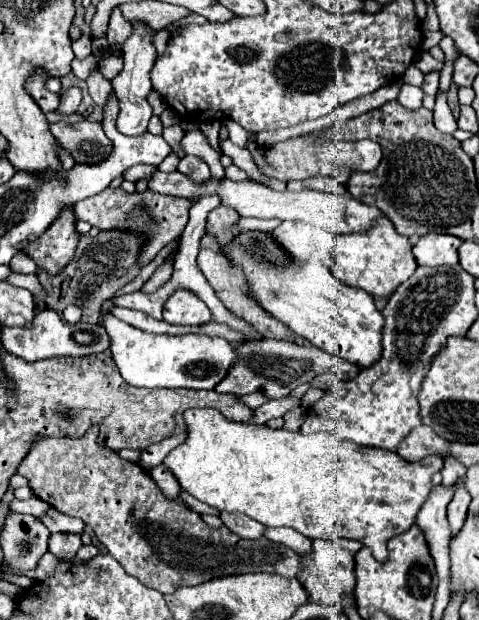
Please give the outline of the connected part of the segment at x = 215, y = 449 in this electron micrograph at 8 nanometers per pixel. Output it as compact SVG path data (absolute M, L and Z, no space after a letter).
M189 408L185 410L185 422L187 422L187 440L177 446L175 450L171 450L167 454L167 458L163 460L163 464L173 472L173 476L177 478L177 482L191 494L195 496L197 500L209 504L209 506L215 506L217 510L227 510L227 512L239 512L239 514L245 514L265 526L289 526L293 530L297 530L299 534L315 540L315 538L323 538L323 540L333 540L337 542L339 538L349 538L349 540L357 540L361 542L363 546L367 546L375 560L379 562L385 562L387 560L387 542L401 534L401 532L407 532L413 522L415 522L415 516L417 512L421 510L421 504L425 504L425 500L429 498L429 492L433 490L433 482L431 482L431 476L435 472L439 472L443 468L443 458L439 456L427 456L423 460L417 460L417 462L407 462L403 460L401 456L397 456L397 452L391 452L391 450L383 450L383 448L369 448L369 446L357 446L353 442L345 442L341 440L339 436L333 436L333 434L311 434L311 436L305 436L301 432L289 432L285 428L279 428L279 430L273 430L269 426L251 426L251 424L243 424L243 422L229 422L223 418L221 412L217 410L211 410L211 408Z

